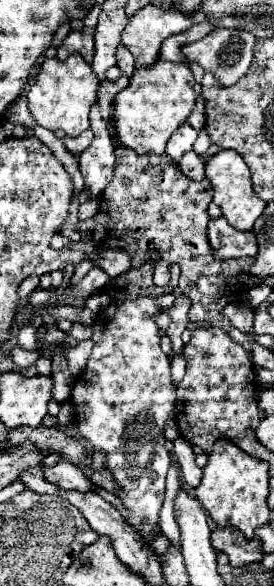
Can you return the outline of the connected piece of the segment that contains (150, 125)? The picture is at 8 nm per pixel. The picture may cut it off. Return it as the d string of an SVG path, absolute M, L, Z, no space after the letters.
M155 62L149 68L139 68L129 80L129 86L117 94L113 118L115 134L119 142L133 148L139 156L143 154L163 154L165 144L171 134L187 122L195 108L195 80L189 66L175 62Z

